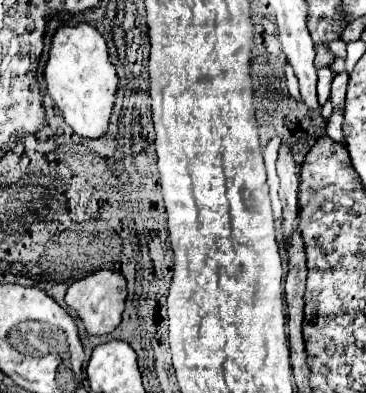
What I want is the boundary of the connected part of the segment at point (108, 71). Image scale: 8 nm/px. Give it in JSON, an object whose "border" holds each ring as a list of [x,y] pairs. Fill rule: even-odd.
{"border":[[[67,24],[55,32],[45,68],[45,82],[49,96],[55,100],[57,108],[65,116],[65,122],[77,136],[97,140],[107,134],[115,92],[119,88],[119,76],[113,62],[109,60],[107,42],[97,28],[89,24]]]}

